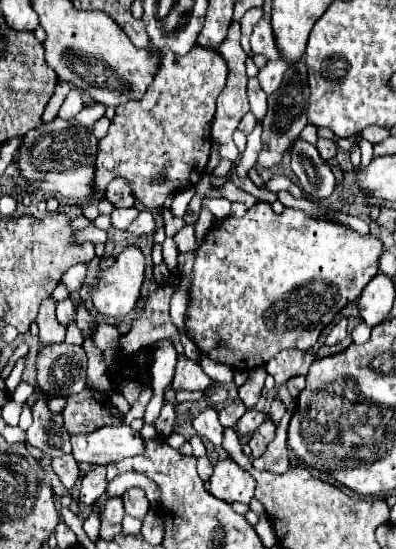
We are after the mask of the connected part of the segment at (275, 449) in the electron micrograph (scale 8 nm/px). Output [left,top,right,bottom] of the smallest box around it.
[253,413,291,473]

